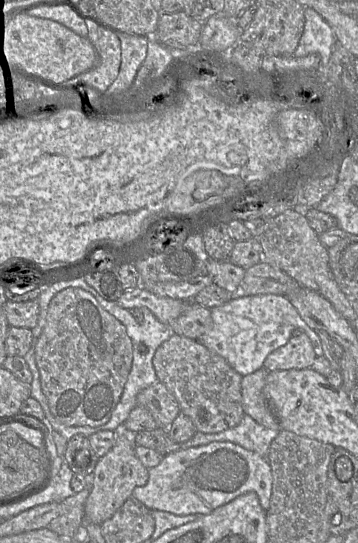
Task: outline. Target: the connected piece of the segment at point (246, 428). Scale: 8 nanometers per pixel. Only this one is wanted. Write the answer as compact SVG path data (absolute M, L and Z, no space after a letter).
M244 414L240 423L230 429L217 433L196 432L189 440L180 443L181 449L206 445L214 441L229 441L253 451L267 459L270 444L279 430L265 428L252 417Z

